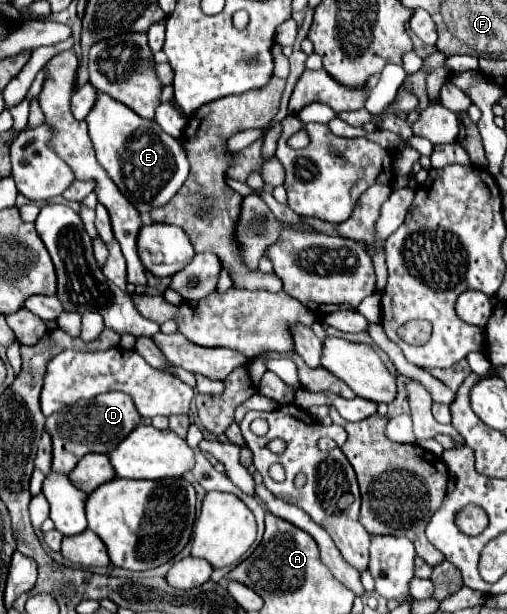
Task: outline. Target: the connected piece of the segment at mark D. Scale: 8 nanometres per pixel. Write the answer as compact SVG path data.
M104 393L92 401L76 403L76 405L70 405L70 407L64 407L64 409L52 413L50 417L46 417L46 431L52 437L52 471L68 475L86 453L110 453L112 449L118 447L116 443L126 439L126 435L138 423L140 423L140 415L138 415L132 399L126 393Z

